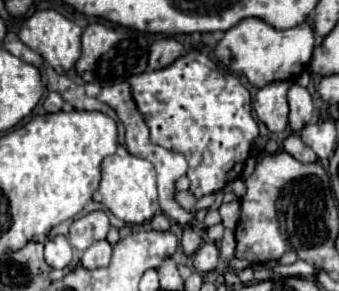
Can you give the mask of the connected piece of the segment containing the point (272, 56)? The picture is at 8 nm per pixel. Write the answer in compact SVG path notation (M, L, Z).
M249 17L239 21L235 27L227 29L213 53L225 67L235 71L237 75L245 75L253 87L261 89L273 81L295 81L311 61L313 43L313 29L307 23L297 25L293 29L277 31L265 21Z

